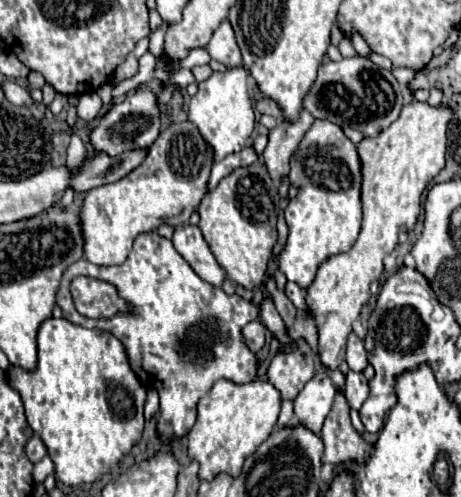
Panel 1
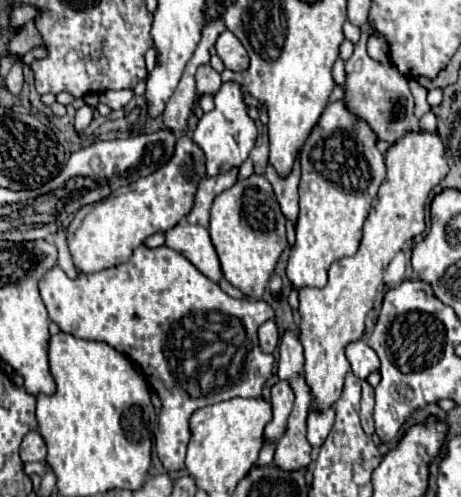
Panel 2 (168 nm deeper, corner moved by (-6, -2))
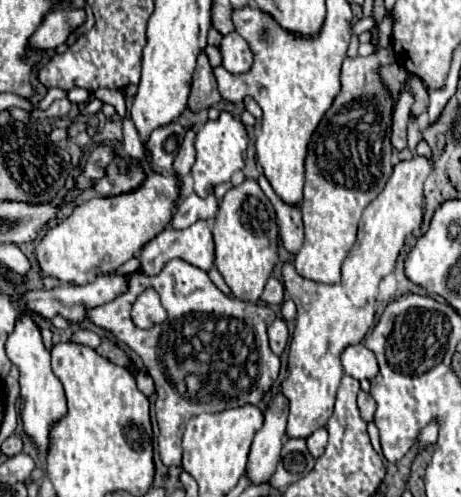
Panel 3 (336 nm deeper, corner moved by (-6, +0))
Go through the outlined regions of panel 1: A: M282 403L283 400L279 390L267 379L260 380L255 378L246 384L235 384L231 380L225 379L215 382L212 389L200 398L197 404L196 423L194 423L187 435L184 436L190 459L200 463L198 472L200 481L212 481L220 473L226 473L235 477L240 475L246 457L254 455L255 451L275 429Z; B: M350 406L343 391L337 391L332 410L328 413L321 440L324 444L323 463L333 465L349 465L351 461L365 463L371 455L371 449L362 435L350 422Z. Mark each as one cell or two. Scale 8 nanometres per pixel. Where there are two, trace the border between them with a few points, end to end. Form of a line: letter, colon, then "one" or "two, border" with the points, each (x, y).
A: one
B: one

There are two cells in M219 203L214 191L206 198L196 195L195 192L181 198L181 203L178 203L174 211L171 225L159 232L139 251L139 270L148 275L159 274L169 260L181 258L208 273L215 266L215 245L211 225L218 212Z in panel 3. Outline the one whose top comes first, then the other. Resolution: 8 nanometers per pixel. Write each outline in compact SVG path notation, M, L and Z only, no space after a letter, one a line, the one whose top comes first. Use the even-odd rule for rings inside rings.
M214 191L210 192L206 198L192 192L181 198L181 203L178 203L174 211L171 225L173 228L183 229L198 220L212 222L218 212L219 203Z
M198 220L183 229L173 228L172 225L167 226L139 251L139 270L143 270L148 275L159 274L169 260L181 258L208 273L215 266L215 245L211 225L211 221Z

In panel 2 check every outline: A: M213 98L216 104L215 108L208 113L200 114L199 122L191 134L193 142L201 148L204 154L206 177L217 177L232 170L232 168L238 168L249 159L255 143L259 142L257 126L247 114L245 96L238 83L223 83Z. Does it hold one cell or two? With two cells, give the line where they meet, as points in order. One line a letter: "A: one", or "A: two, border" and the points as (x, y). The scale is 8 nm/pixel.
A: one

